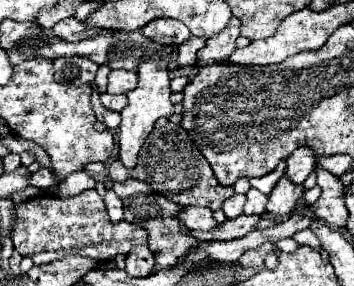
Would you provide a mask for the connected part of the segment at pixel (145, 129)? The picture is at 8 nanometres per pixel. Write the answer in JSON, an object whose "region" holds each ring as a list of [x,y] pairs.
{"region":[[[164,51],[156,53],[154,59],[148,59],[148,61],[142,61],[140,67],[138,67],[138,87],[128,91],[126,97],[128,97],[128,105],[120,111],[122,115],[122,123],[120,123],[120,129],[118,129],[118,143],[120,143],[120,163],[126,167],[126,169],[132,169],[136,167],[136,159],[138,159],[138,151],[140,147],[144,145],[146,137],[152,133],[154,129],[154,123],[160,119],[160,117],[170,117],[174,113],[174,105],[170,101],[170,73],[166,69],[168,65],[168,59],[164,55]]]}

